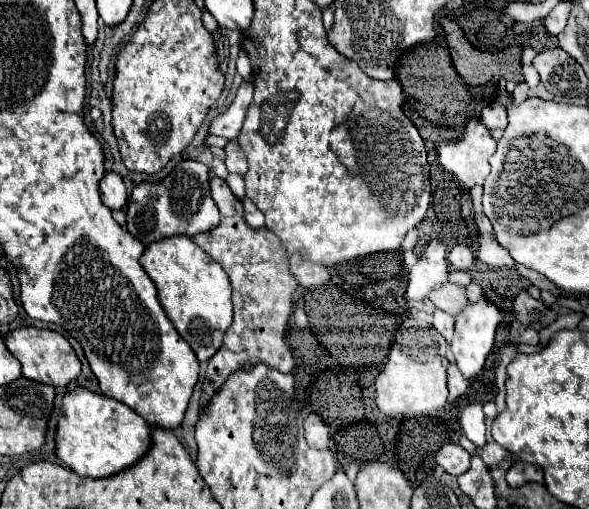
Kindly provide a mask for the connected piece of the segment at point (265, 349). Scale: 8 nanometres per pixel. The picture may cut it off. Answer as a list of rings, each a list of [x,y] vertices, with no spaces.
[[[212,178],[210,190],[220,210],[220,224],[210,232],[196,234],[192,240],[226,270],[232,282],[234,322],[224,334],[224,344],[208,362],[202,406],[206,406],[214,392],[226,382],[226,378],[244,364],[250,366],[256,362],[268,362],[282,372],[292,370],[294,360],[284,340],[284,332],[292,314],[292,290],[298,286],[296,278],[290,274],[288,258],[284,258],[286,254],[280,240],[268,228],[252,230],[244,222],[242,202],[232,194],[222,178]]]

